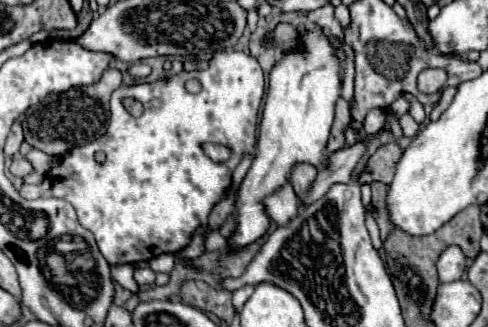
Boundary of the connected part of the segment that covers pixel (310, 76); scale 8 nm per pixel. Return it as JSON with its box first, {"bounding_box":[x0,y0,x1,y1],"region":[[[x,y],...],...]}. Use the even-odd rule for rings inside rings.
{"bounding_box":[232,24,342,248],"region":[[[300,24],[296,42],[296,48],[282,54],[282,58],[270,70],[256,156],[236,200],[238,212],[234,214],[234,218],[238,222],[238,228],[232,236],[232,244],[236,248],[252,244],[268,230],[270,218],[264,212],[262,200],[288,182],[288,174],[296,162],[308,162],[316,168],[322,166],[330,126],[334,120],[334,104],[340,98],[342,66],[336,56],[336,48],[320,26]]]}

